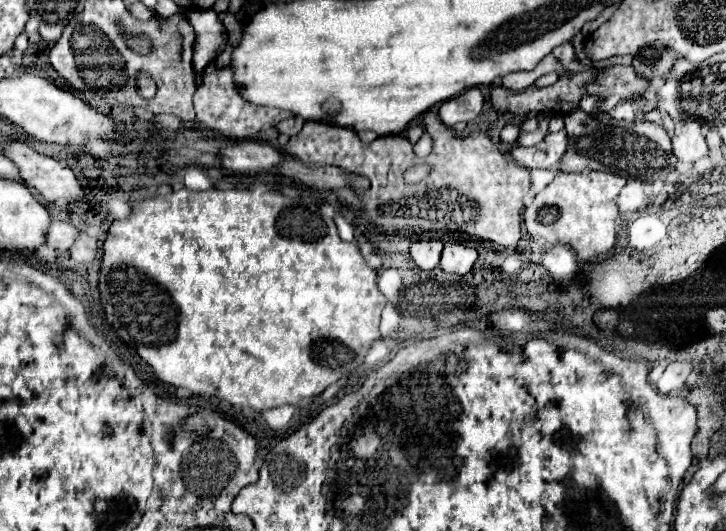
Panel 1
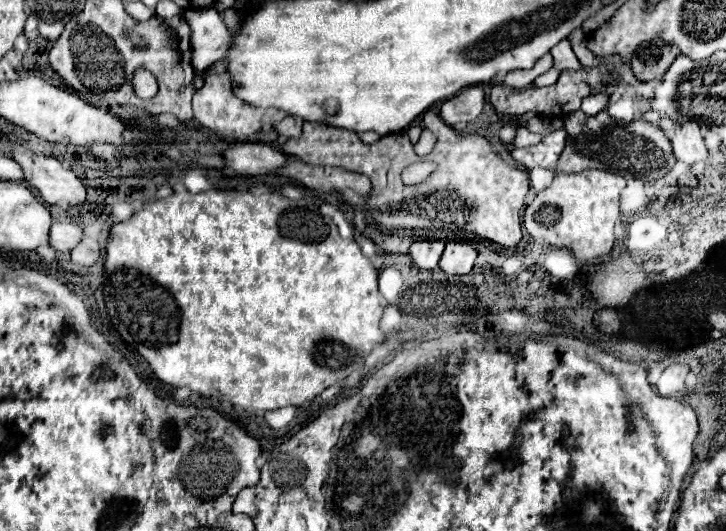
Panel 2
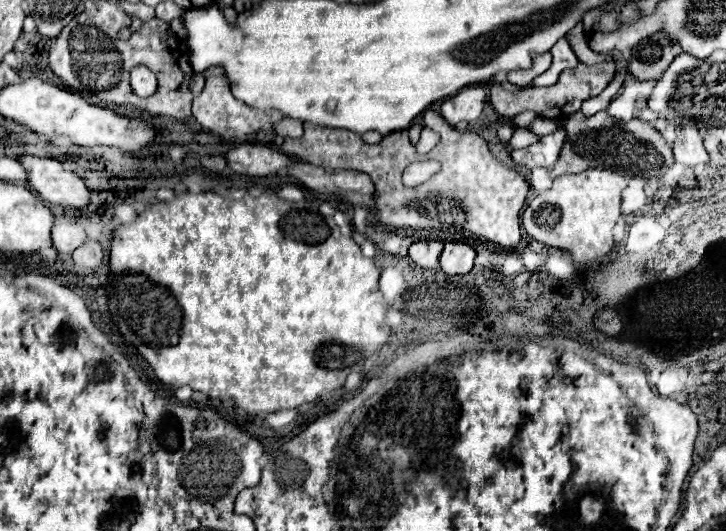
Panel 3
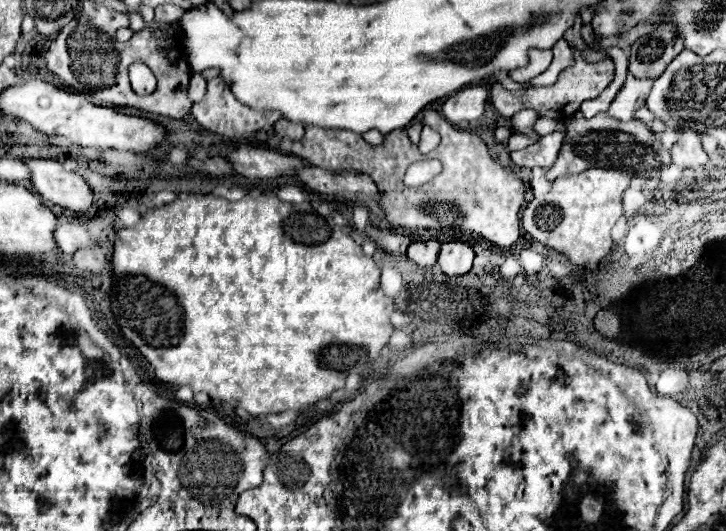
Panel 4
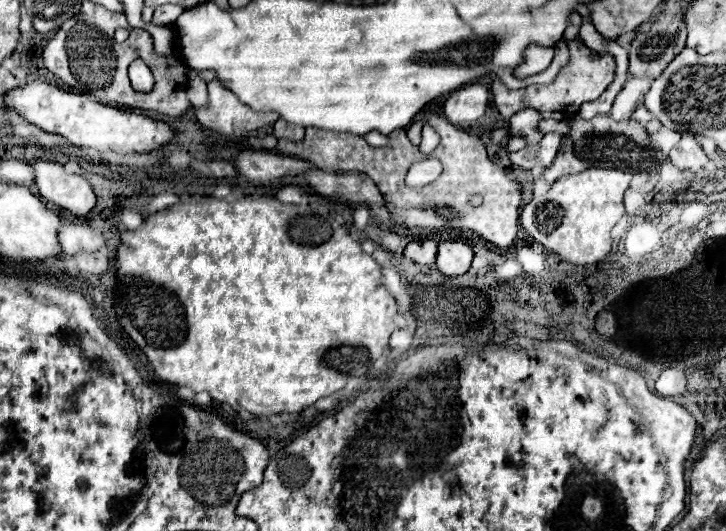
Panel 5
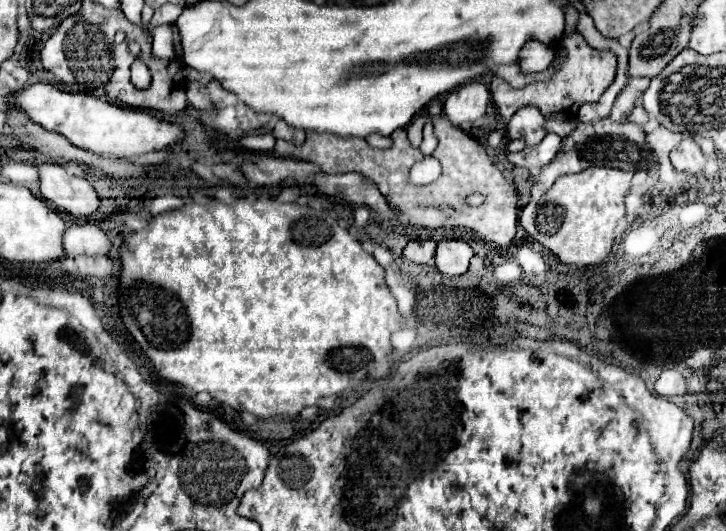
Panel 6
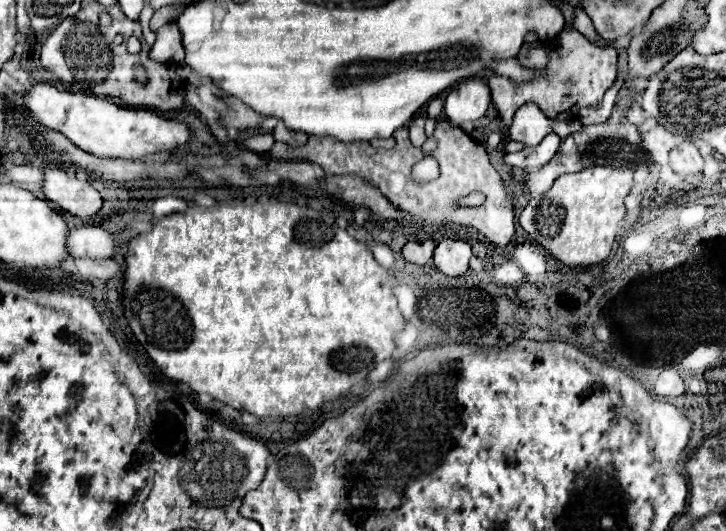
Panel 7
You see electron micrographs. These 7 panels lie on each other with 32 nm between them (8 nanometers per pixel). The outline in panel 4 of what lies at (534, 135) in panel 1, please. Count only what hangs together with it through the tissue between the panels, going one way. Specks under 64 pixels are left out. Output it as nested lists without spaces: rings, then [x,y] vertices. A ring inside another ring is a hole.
[[[513,133],[508,140],[508,148],[511,152],[524,149],[531,144],[531,138],[528,138],[528,136],[524,136],[524,134],[520,133]]]

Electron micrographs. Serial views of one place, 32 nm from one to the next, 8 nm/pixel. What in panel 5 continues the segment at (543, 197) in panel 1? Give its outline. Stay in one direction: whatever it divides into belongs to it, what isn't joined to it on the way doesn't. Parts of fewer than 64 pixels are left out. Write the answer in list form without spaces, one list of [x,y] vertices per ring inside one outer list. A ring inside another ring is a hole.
[[[584,170],[582,174],[562,176],[552,184],[552,188],[544,196],[534,198],[528,206],[524,206],[520,214],[520,224],[534,240],[538,240],[544,248],[552,250],[554,254],[558,254],[564,262],[570,262],[576,266],[596,264],[604,260],[612,250],[610,230],[624,216],[622,198],[630,186],[630,178],[632,174],[626,174],[622,170]]]

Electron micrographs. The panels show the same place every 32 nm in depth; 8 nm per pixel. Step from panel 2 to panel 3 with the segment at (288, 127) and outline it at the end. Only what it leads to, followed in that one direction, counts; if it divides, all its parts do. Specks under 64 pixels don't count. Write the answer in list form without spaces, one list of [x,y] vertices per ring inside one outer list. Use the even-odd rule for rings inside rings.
[[[284,118],[280,122],[274,124],[274,130],[278,136],[288,136],[288,138],[300,138],[304,132],[302,132],[302,122],[296,122],[296,120],[290,120],[290,118]]]

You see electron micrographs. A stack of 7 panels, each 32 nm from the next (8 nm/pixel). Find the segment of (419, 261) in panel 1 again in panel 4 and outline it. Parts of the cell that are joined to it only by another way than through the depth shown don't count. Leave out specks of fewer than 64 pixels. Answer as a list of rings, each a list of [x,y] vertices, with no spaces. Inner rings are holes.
[[[414,242],[408,246],[406,256],[420,266],[434,266],[438,252],[440,252],[438,242]]]

